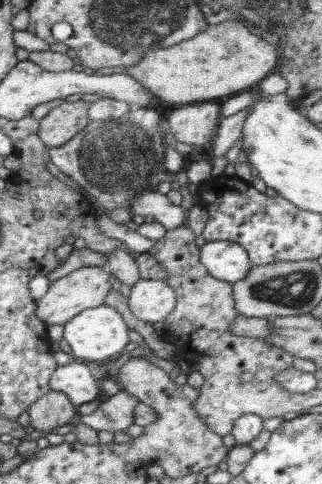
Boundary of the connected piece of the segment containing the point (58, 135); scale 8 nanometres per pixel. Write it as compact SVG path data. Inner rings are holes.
M78 100L64 102L54 107L45 117L39 120L38 136L48 148L64 145L84 130L90 123L88 118L88 107L92 102Z

